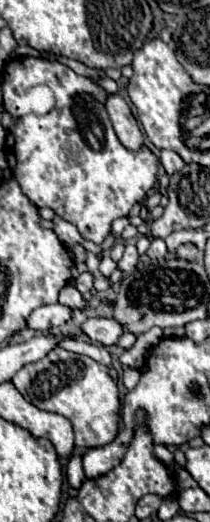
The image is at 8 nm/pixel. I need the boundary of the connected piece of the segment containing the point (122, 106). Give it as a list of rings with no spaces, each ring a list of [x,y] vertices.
[[[118,93],[108,95],[108,99],[106,99],[106,111],[108,111],[108,117],[110,117],[112,125],[114,125],[114,131],[116,131],[118,139],[128,149],[134,149],[134,151],[140,149],[144,145],[142,131],[140,131],[138,121],[130,113],[128,103],[122,99],[122,95],[118,95]]]

